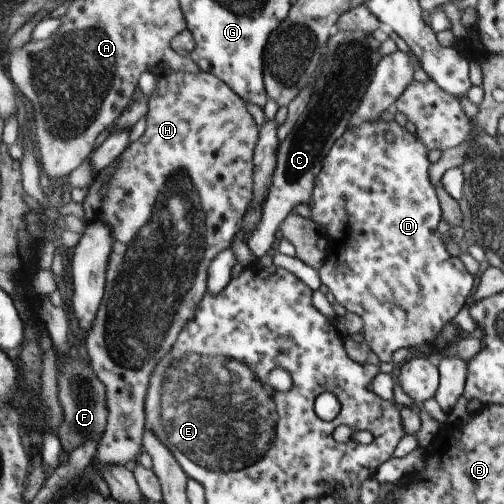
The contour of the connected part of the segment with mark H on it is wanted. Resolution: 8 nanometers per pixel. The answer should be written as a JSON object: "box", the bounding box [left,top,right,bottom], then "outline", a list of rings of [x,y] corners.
{"box":[85,71,258,476],"outline":[[[173,71],[155,77],[156,85],[152,94],[148,96],[148,112],[144,116],[146,120],[145,131],[136,142],[129,144],[129,146],[127,145],[119,155],[120,159],[117,162],[117,169],[109,179],[107,194],[95,214],[97,219],[101,219],[110,228],[113,239],[110,257],[108,258],[104,274],[102,300],[95,313],[94,321],[86,332],[85,339],[85,348],[89,353],[93,372],[96,372],[101,384],[104,384],[104,389],[107,393],[108,423],[100,436],[96,454],[93,458],[94,464],[90,465],[93,472],[98,476],[100,476],[98,472],[111,463],[125,467],[131,464],[131,462],[136,461],[140,448],[143,445],[143,432],[146,427],[145,400],[149,380],[151,380],[161,360],[165,359],[170,353],[182,329],[185,328],[189,320],[194,318],[194,313],[198,309],[200,300],[204,298],[207,292],[207,272],[209,266],[221,251],[229,249],[229,244],[231,244],[235,232],[241,226],[241,220],[243,220],[243,214],[245,214],[245,210],[249,206],[249,200],[252,200],[251,168],[254,168],[254,164],[251,164],[251,152],[255,152],[255,140],[258,138],[257,128],[253,124],[253,118],[245,110],[245,104],[237,98],[236,93],[224,81],[203,71],[194,73]]]}

